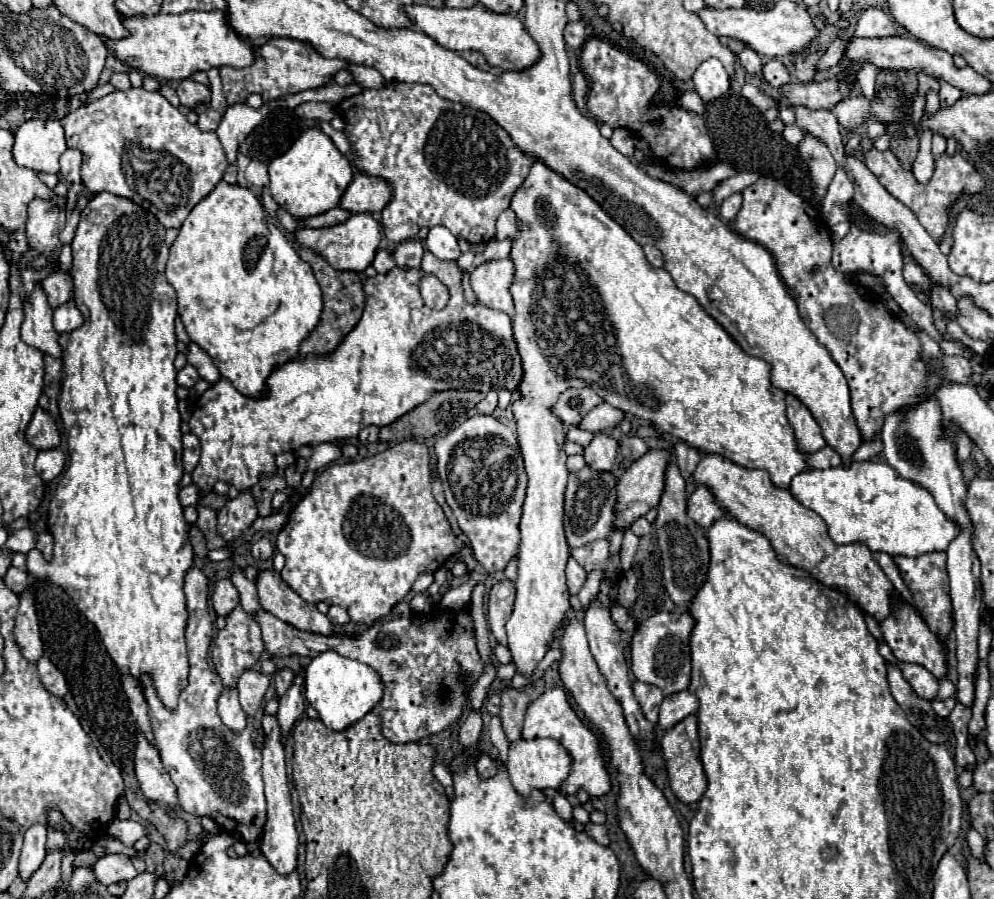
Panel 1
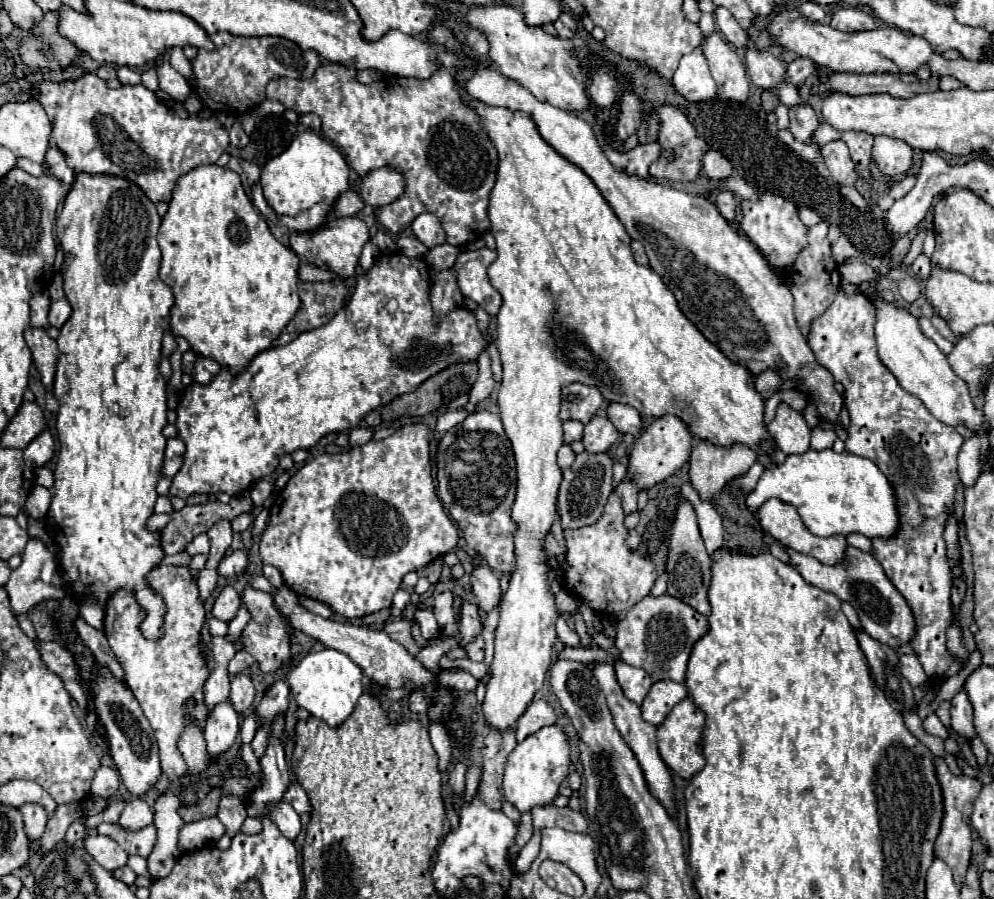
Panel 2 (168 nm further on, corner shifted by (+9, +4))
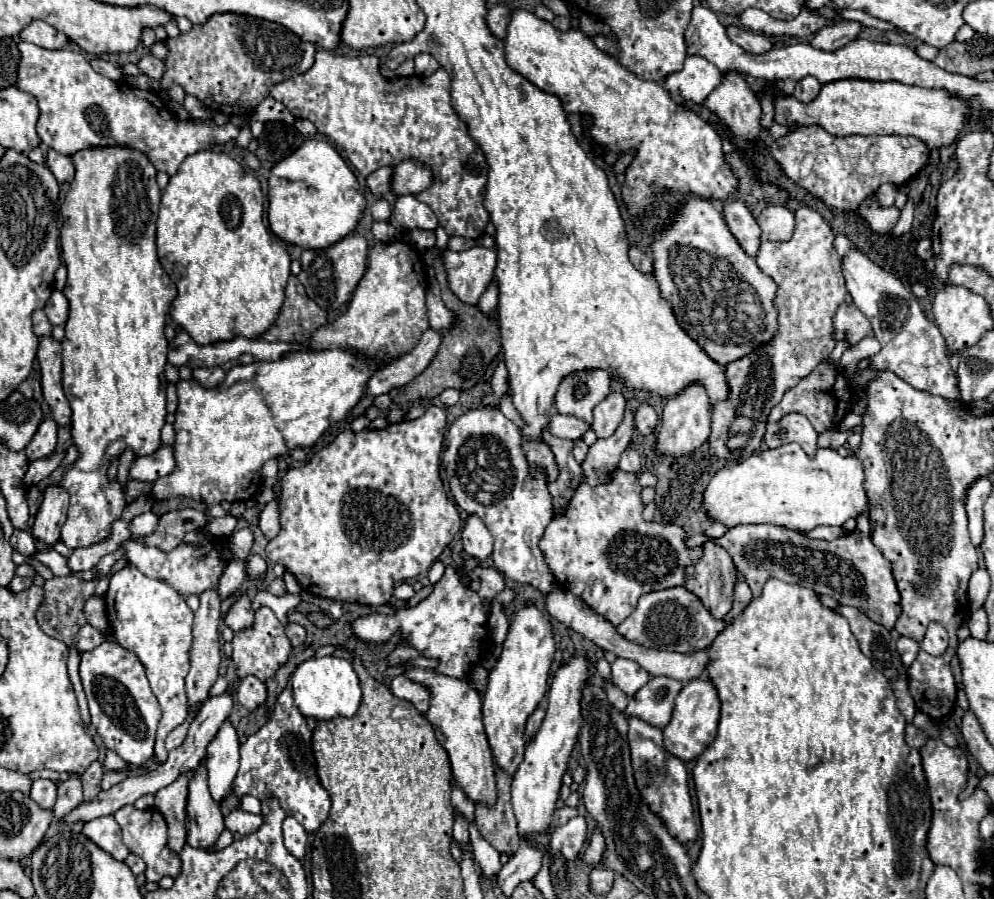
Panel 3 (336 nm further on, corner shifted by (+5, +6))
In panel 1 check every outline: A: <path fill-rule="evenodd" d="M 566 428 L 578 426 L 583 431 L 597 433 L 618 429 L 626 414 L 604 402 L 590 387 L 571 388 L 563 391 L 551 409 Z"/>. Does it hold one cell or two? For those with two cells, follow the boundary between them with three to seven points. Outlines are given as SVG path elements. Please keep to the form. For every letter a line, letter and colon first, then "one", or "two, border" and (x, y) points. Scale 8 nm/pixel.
A: two, border (603, 402), (593, 407), (577, 425)

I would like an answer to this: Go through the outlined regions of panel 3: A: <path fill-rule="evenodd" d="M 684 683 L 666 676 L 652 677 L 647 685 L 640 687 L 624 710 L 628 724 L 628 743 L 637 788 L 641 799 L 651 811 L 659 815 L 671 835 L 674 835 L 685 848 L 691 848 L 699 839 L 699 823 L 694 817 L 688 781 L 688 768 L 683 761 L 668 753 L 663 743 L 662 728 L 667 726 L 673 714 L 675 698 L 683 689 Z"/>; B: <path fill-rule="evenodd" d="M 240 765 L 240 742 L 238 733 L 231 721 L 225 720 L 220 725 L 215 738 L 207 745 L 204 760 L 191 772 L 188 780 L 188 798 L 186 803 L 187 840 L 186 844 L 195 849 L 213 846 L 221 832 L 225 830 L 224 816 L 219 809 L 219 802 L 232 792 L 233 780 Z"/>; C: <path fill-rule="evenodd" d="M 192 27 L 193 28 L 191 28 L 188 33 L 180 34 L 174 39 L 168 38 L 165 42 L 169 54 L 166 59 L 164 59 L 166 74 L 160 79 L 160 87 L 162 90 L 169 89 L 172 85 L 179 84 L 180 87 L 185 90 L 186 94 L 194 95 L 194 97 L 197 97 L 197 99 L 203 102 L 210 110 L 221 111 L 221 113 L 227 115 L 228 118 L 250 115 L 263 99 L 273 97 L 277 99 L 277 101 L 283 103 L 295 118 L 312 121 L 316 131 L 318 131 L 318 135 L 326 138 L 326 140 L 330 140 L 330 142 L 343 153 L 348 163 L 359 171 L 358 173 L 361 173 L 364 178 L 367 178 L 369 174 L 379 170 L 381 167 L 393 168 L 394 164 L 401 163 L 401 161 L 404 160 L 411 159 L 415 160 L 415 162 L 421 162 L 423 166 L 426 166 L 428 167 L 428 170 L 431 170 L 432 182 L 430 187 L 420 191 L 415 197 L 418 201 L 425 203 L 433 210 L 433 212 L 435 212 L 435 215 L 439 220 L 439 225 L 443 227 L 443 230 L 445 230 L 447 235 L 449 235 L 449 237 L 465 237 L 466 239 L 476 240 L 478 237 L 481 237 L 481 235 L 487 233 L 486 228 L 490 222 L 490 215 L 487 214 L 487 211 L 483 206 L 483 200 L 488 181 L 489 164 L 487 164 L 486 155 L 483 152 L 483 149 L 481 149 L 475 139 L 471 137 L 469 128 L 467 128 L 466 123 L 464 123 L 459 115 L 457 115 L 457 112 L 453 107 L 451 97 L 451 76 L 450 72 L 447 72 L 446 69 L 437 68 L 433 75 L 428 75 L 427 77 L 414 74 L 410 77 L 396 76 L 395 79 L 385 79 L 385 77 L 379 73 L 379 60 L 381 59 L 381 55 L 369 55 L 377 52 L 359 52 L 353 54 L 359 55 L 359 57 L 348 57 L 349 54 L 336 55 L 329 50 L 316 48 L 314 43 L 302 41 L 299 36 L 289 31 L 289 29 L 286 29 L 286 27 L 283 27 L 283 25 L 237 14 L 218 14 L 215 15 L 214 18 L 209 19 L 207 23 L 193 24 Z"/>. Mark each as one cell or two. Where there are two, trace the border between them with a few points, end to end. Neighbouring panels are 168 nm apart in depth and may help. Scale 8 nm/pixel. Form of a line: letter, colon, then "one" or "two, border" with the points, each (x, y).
A: two, border (626, 716), (637, 716), (646, 720), (651, 725), (661, 728)
B: two, border (204, 759), (208, 790), (210, 796), (217, 804)
C: two, border (318, 48), (311, 66), (304, 72), (276, 82), (269, 89), (270, 96)

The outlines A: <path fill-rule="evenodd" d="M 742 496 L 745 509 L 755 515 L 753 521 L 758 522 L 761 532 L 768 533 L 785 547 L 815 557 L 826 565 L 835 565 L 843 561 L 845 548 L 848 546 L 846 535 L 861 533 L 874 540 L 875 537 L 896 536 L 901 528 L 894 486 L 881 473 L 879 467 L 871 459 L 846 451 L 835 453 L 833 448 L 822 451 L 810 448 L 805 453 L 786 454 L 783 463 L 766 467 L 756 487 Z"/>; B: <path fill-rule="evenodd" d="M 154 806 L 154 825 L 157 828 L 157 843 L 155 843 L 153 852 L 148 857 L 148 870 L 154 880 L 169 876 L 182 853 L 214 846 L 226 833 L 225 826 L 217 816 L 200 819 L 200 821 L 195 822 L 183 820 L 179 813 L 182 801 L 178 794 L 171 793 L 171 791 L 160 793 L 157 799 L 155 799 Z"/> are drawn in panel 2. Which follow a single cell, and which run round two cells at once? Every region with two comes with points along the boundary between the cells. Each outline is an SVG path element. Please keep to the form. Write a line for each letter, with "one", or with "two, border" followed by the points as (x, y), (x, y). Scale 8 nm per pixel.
A: two, border (755, 515), (769, 498), (778, 498), (790, 504), (802, 523), (814, 534), (845, 536)
B: two, border (186, 822), (181, 827), (177, 836), (178, 848), (182, 852)

